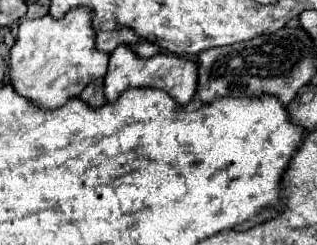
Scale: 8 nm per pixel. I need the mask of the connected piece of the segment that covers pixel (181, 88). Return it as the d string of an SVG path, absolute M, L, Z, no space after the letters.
M119 45L109 59L109 69L105 75L105 97L115 101L129 87L157 87L167 91L179 105L187 105L197 93L197 63L185 57L175 57L169 53L153 55L149 59L139 57L131 45Z

